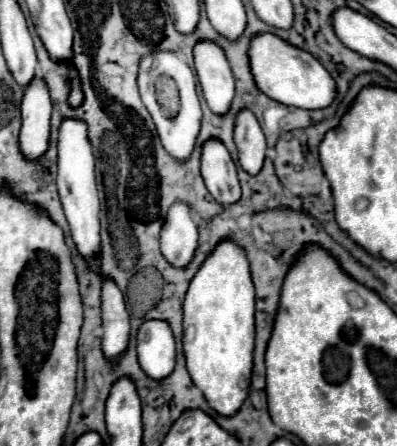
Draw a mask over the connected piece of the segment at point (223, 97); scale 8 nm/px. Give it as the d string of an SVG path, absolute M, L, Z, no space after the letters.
M198 42L194 62L208 108L218 116L228 114L234 98L234 76L222 48L214 42Z

